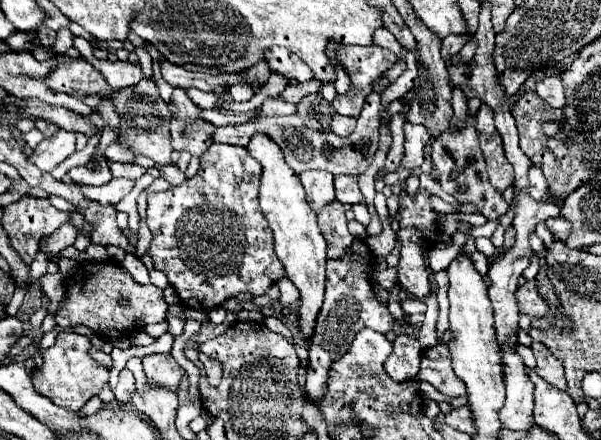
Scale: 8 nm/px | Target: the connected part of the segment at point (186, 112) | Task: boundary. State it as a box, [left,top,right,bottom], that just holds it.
[171,89,213,157]

